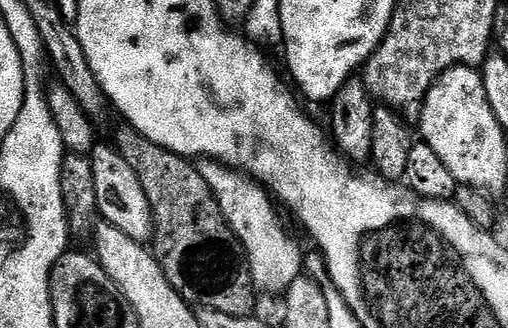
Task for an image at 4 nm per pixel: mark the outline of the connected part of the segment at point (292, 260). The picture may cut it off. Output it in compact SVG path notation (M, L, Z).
M206 160L201 164L199 179L204 186L206 184L212 189L221 221L226 222L250 259L251 278L268 295L281 297L304 270L304 254L299 242L288 238L285 230L274 222L271 197L261 185L249 182L241 173L219 162Z

